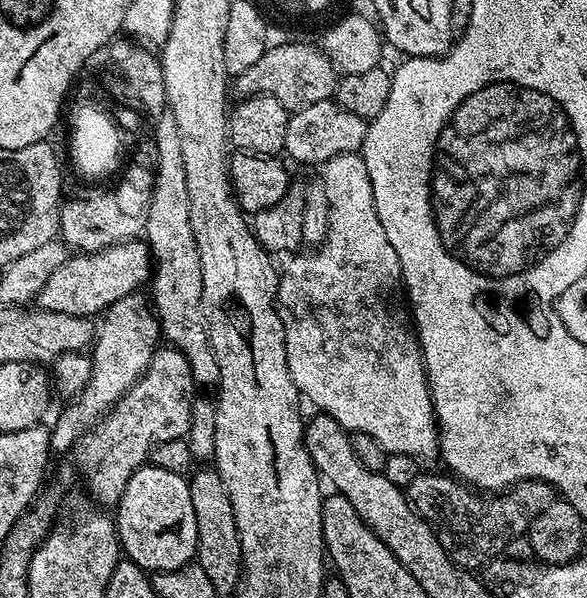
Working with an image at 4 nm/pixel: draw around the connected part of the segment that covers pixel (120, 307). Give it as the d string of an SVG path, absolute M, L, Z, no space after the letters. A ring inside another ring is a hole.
M134 293L115 301L103 312L95 338L91 344L93 368L85 388L75 396L73 403L51 427L51 447L54 452L68 452L77 440L117 402L147 369L159 343L157 316L150 300ZM158 339L158 340L157 340Z

